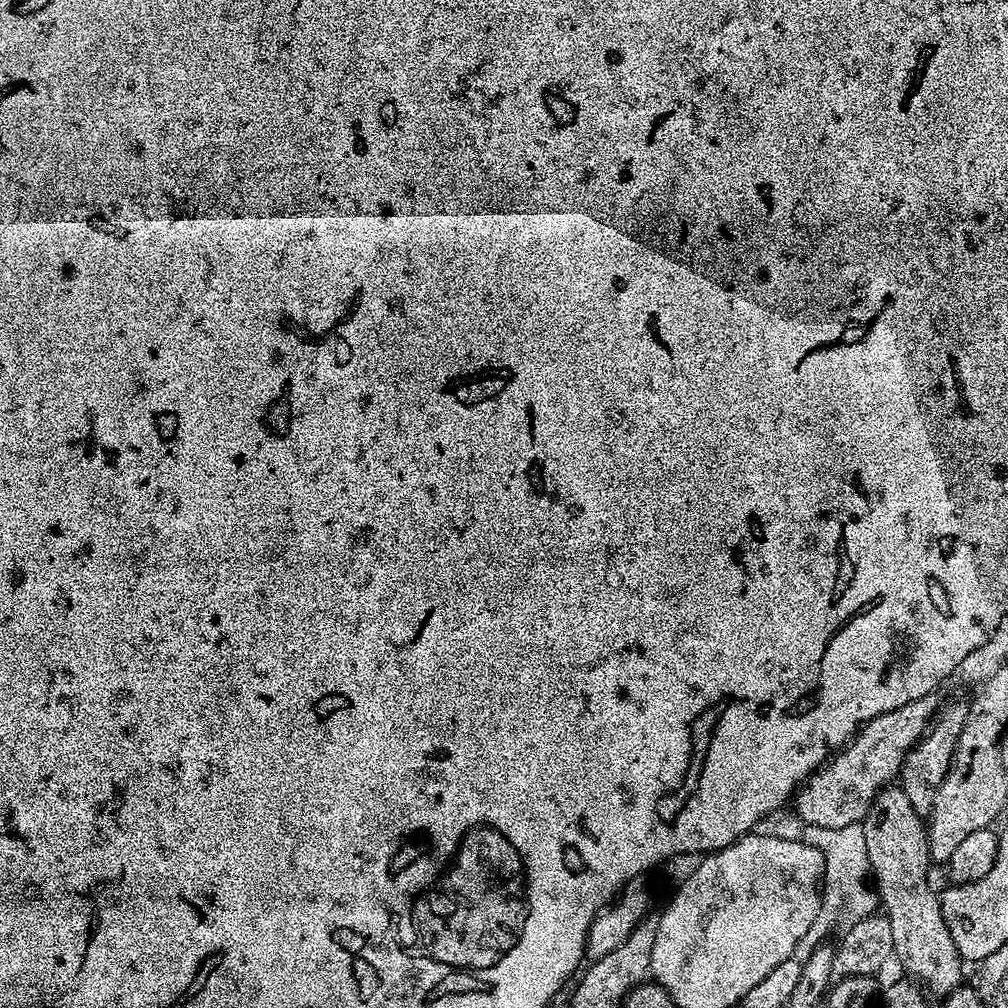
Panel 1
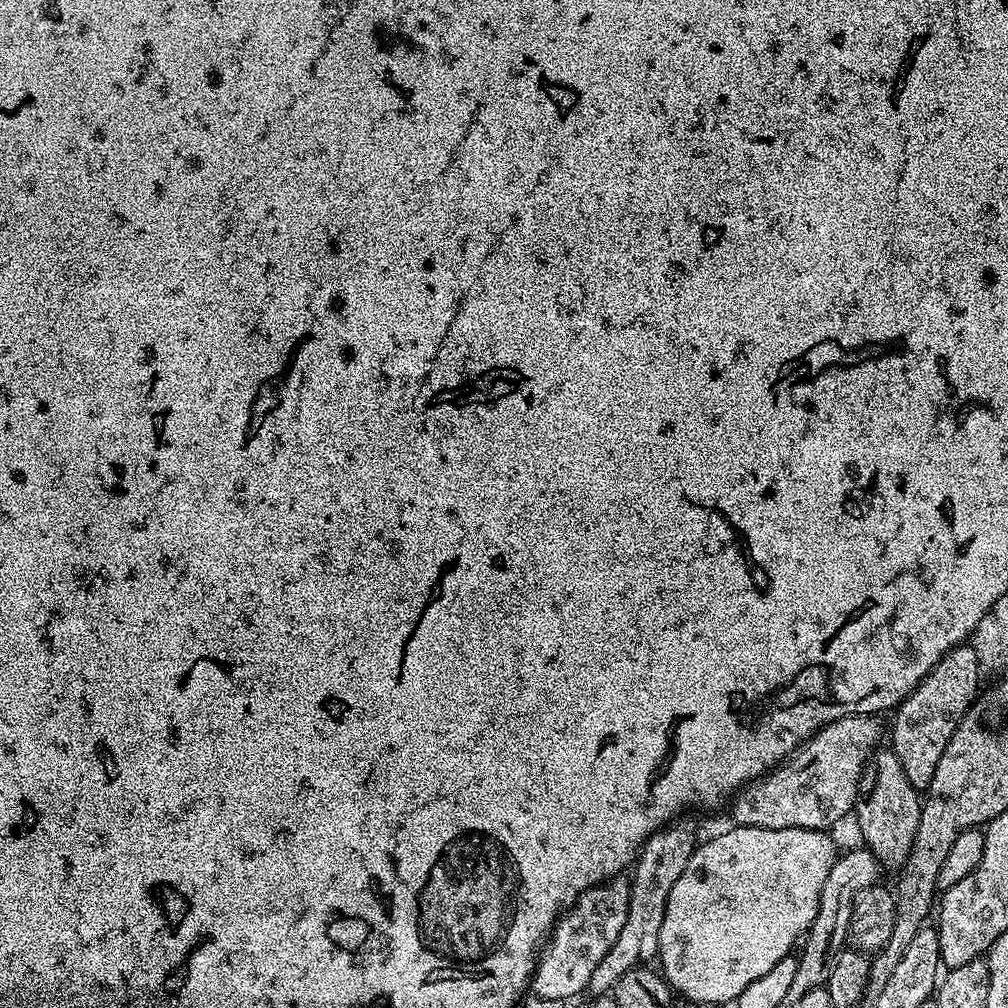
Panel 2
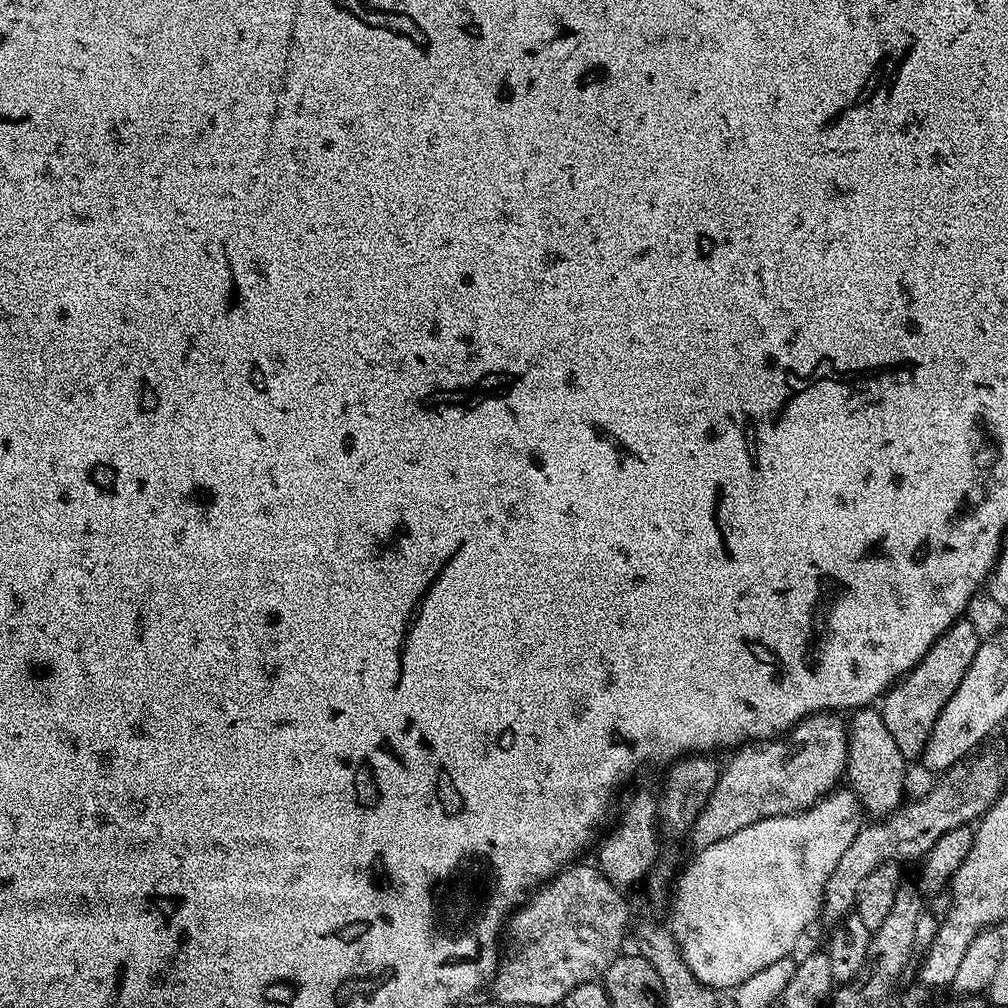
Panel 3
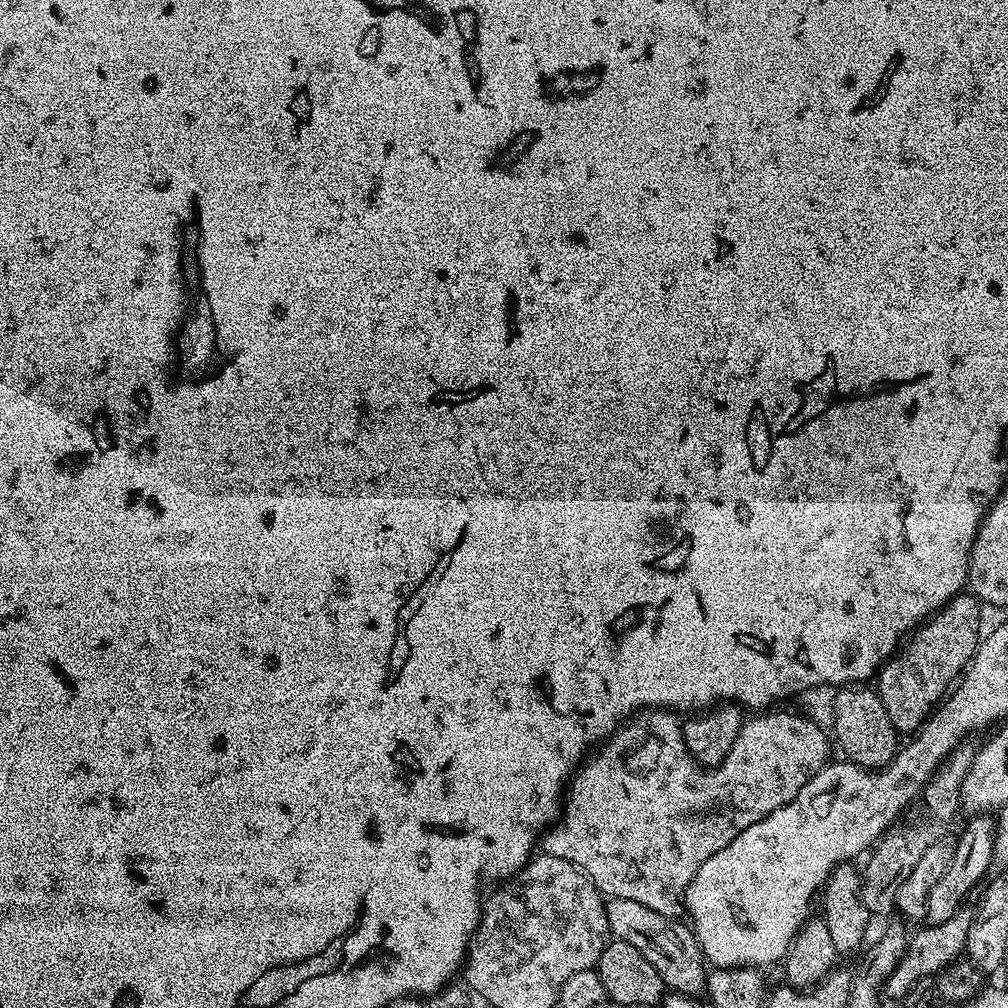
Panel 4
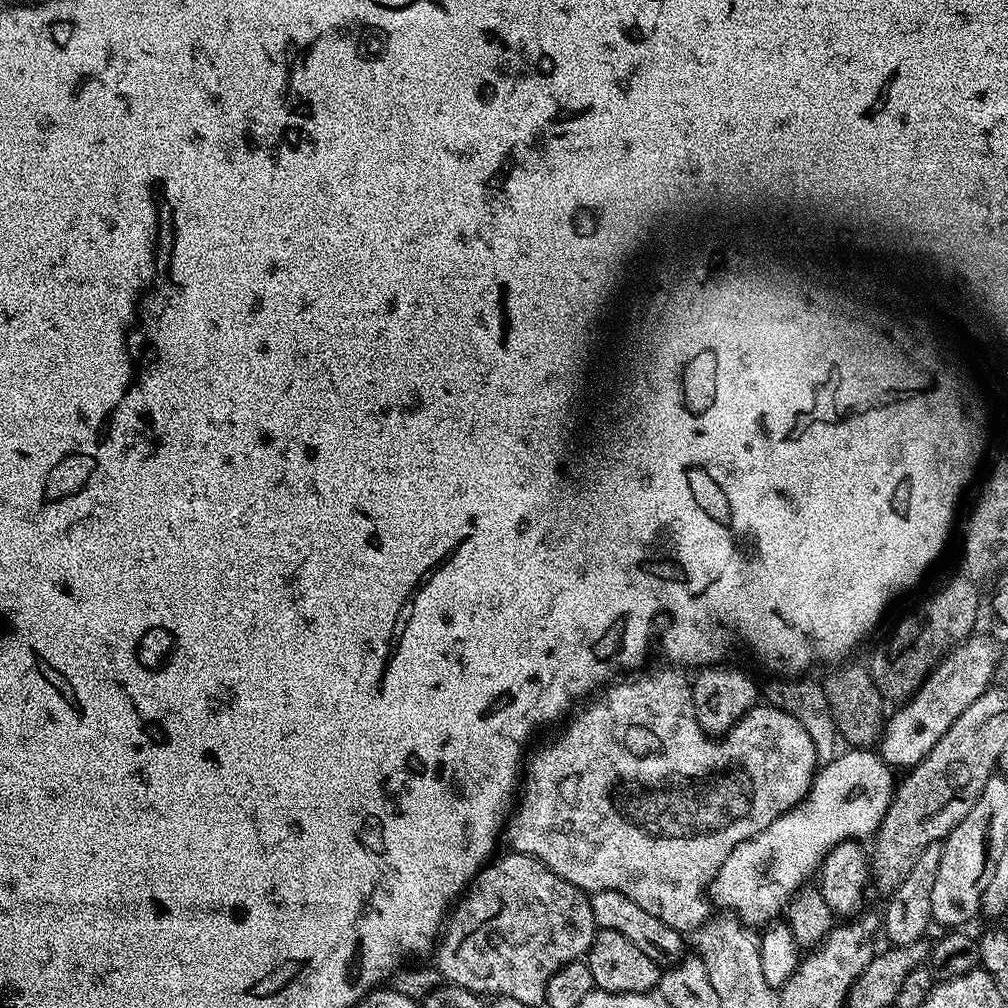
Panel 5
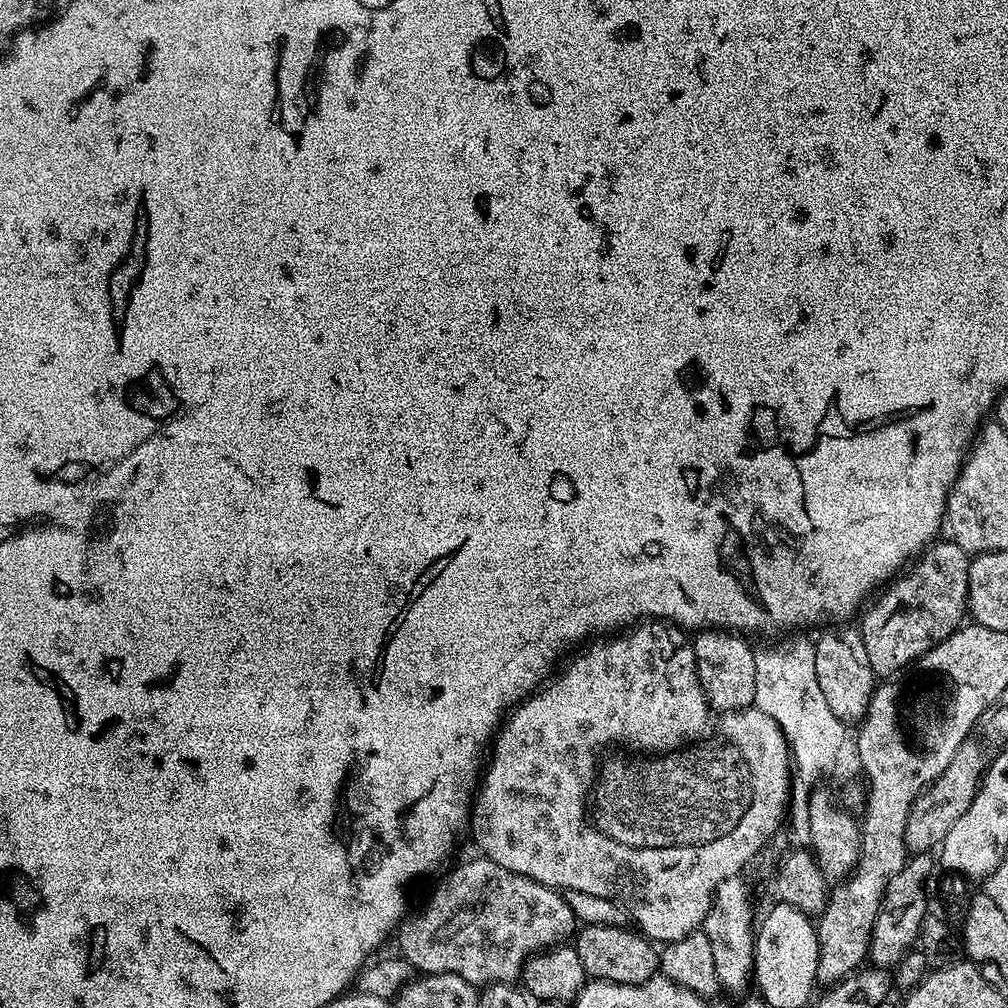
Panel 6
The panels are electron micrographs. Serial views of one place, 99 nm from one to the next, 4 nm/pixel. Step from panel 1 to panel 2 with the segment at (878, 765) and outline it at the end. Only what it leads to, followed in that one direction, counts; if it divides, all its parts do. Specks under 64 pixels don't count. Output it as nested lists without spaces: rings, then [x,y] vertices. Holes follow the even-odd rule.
[[[843,716],[818,729],[788,759],[772,771],[744,785],[731,797],[732,821],[745,828],[786,830],[787,828],[832,827],[856,807],[860,773],[869,756],[877,751],[880,724],[876,716]]]

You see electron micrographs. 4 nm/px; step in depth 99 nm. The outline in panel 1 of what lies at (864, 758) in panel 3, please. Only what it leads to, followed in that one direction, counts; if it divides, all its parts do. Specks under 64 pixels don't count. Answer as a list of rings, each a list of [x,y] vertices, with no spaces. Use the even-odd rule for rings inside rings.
[[[889,786],[872,799],[862,827],[866,834],[866,858],[874,881],[874,891],[882,905],[883,915],[890,922],[890,931],[894,934],[892,951],[895,959],[900,959],[901,966],[909,972],[905,973],[919,981],[931,995],[933,992],[937,998],[943,998],[955,988],[961,987],[963,980],[960,979],[964,976],[965,965],[958,954],[958,946],[954,946],[954,938],[950,938],[950,926],[946,926],[946,918],[942,918],[937,889],[932,889],[932,884],[928,881],[930,857],[925,817],[920,816],[914,806],[910,806],[910,798],[906,798],[903,787]]]

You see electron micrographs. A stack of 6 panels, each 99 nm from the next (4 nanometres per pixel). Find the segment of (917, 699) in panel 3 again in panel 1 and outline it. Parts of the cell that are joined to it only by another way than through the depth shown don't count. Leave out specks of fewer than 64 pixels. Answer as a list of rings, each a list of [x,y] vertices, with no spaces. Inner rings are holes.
[[[967,699],[956,700],[953,704],[945,703],[936,713],[936,719],[932,721],[924,737],[908,751],[904,764],[900,768],[899,783],[903,787],[906,798],[910,798],[910,806],[914,806],[914,810],[918,810],[918,814],[922,817],[927,817],[934,806],[934,794],[950,770],[950,762],[954,758],[958,738],[962,734],[962,726],[966,726],[968,706]]]

